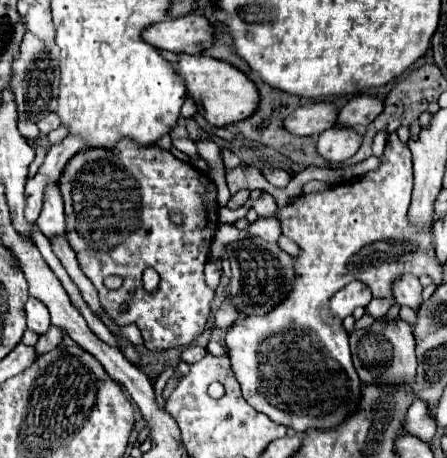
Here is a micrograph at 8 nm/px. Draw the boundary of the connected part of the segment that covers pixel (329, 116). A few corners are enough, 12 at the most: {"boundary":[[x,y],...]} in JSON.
{"boundary":[[334,102],[296,108],[284,126],[312,136],[336,124]]}

